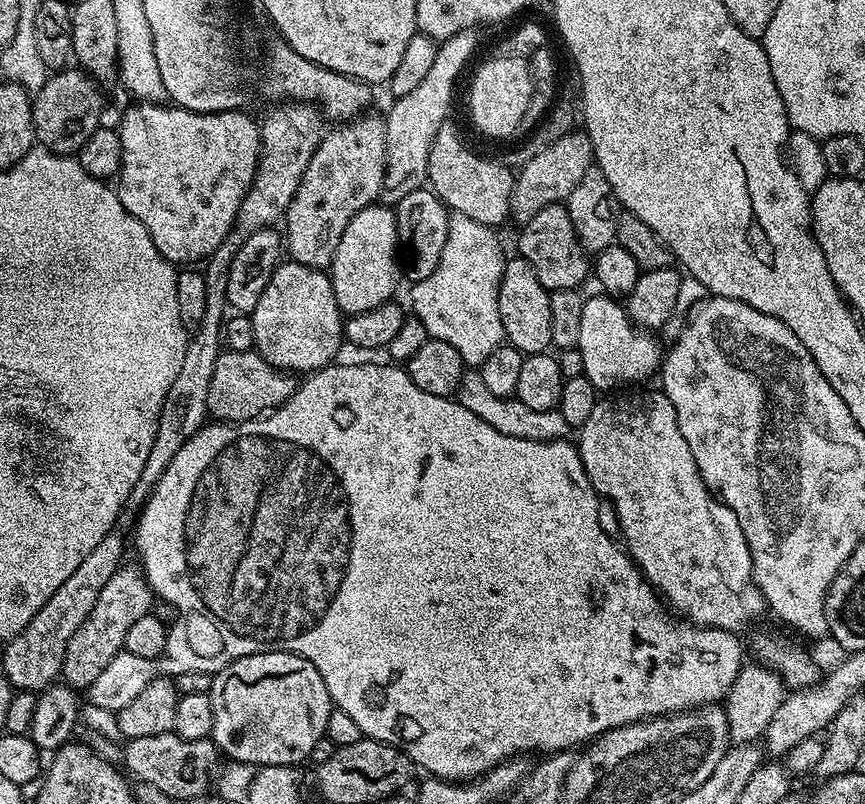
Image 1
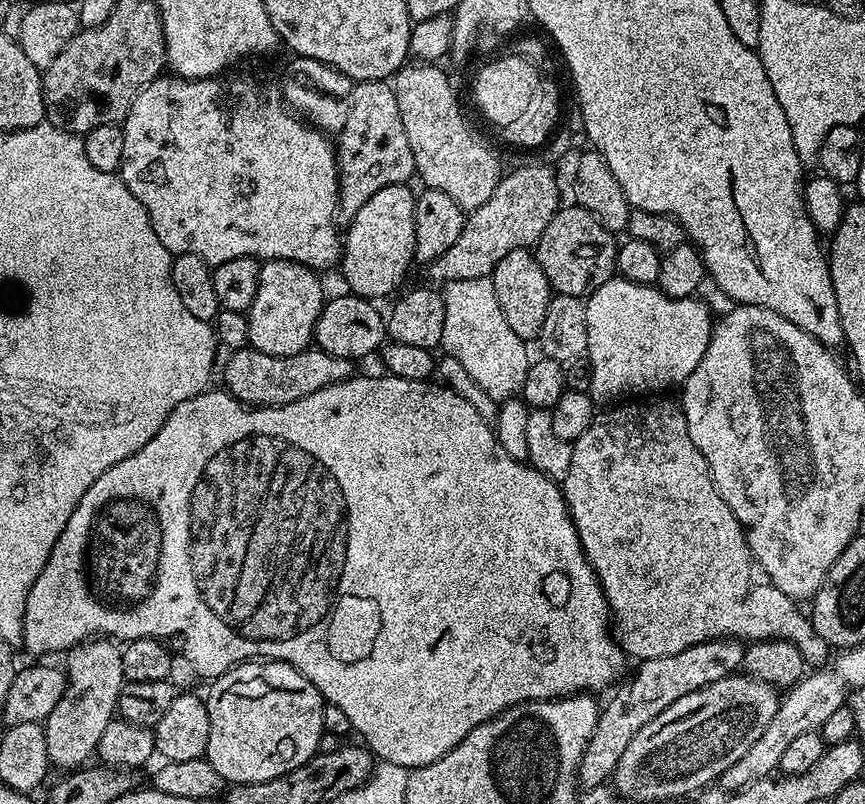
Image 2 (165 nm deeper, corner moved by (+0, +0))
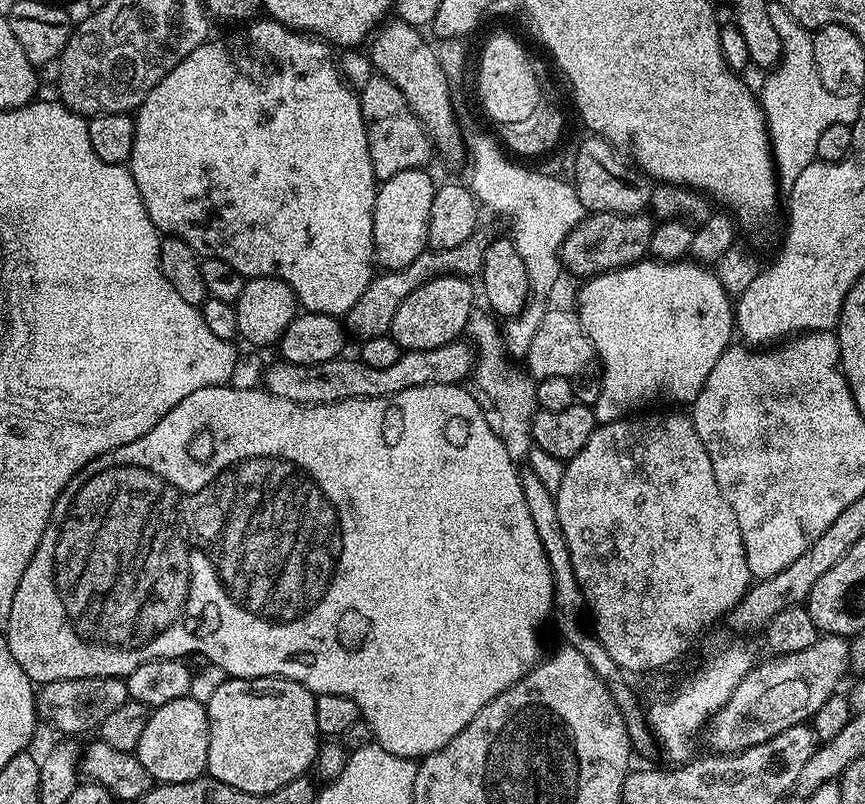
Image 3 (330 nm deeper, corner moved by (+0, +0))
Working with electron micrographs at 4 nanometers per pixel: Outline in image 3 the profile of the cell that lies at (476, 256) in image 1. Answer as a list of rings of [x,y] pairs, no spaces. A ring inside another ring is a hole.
[[[473,311],[466,329],[467,339],[478,349],[478,367],[474,372],[474,380],[477,380],[478,388],[490,396],[490,401],[493,403],[491,411],[498,425],[500,440],[506,446],[510,458],[517,462],[524,462],[529,459],[529,452],[534,447],[532,420],[538,411],[537,381],[533,380],[523,367],[512,368],[509,372],[504,369],[504,340],[500,337],[499,326],[496,325],[497,317],[487,311],[484,312]]]

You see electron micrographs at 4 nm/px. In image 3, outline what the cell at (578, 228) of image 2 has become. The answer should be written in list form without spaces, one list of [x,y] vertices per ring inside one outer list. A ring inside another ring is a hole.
[[[647,211],[635,212],[629,216],[619,216],[613,212],[594,212],[585,215],[574,230],[562,242],[560,262],[563,271],[573,272],[579,278],[600,276],[603,272],[613,272],[648,256],[650,238],[654,234],[657,221]]]

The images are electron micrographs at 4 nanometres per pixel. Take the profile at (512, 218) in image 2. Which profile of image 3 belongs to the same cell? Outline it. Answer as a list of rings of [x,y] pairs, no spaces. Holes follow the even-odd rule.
[[[474,235],[466,242],[462,242],[462,246],[453,246],[450,250],[438,250],[437,252],[425,250],[422,254],[418,254],[418,258],[414,258],[414,262],[410,262],[410,266],[384,270],[373,275],[366,290],[362,290],[362,298],[358,298],[354,306],[350,306],[346,317],[347,331],[351,335],[353,332],[360,340],[387,336],[392,331],[392,319],[394,314],[398,314],[398,306],[406,298],[410,298],[410,294],[418,290],[418,286],[439,276],[479,277],[484,270],[484,249],[486,247],[485,241],[482,242],[480,239],[479,235]]]

